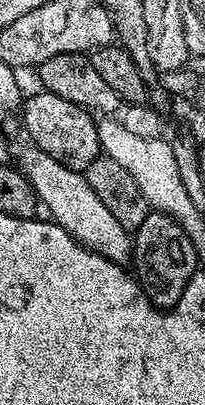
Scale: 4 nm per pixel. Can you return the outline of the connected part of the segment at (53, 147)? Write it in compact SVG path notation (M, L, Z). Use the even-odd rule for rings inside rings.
M36 90L32 97L22 104L24 112L24 128L28 131L27 139L41 148L54 162L66 166L75 172L83 172L101 155L96 129L97 117L88 109L74 102L66 102L66 98L58 98L58 94L50 94Z

